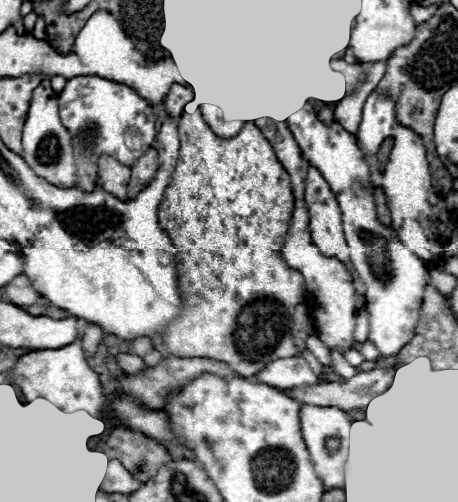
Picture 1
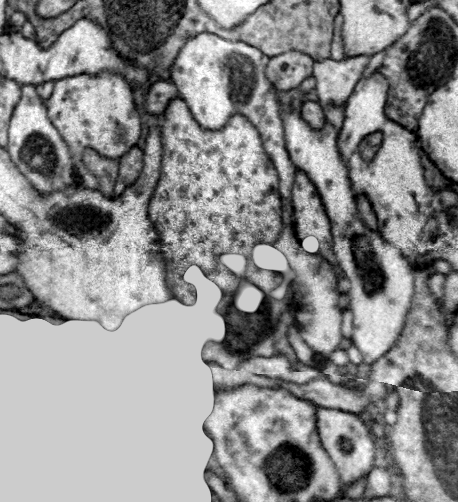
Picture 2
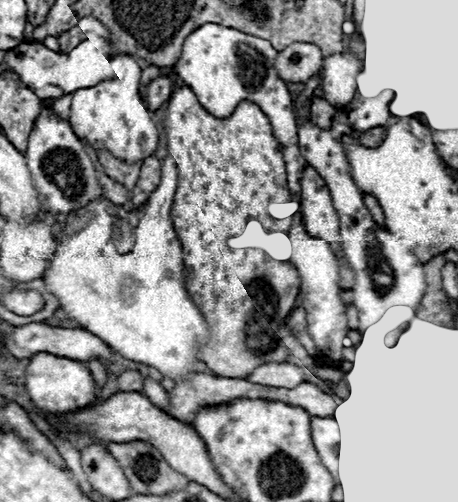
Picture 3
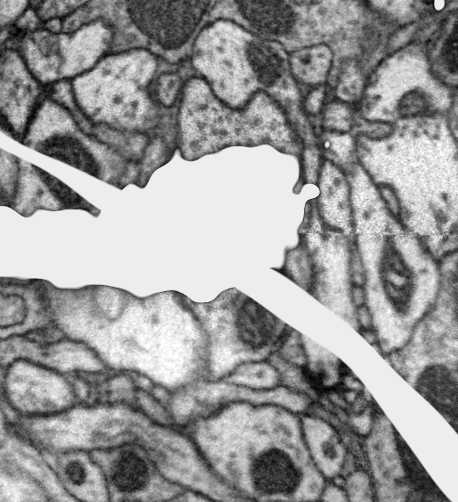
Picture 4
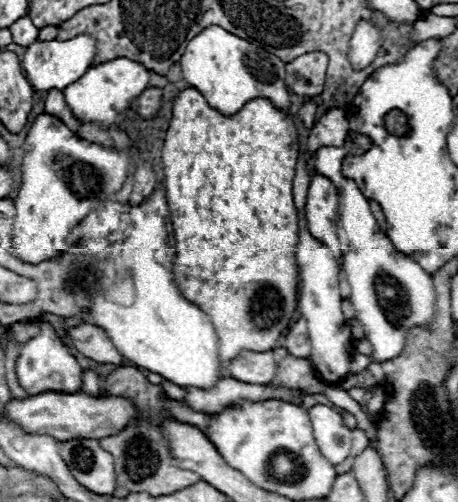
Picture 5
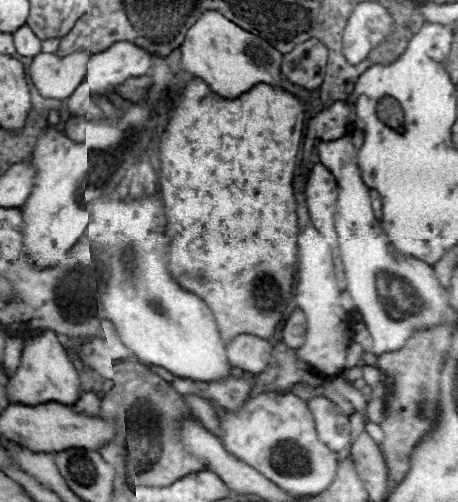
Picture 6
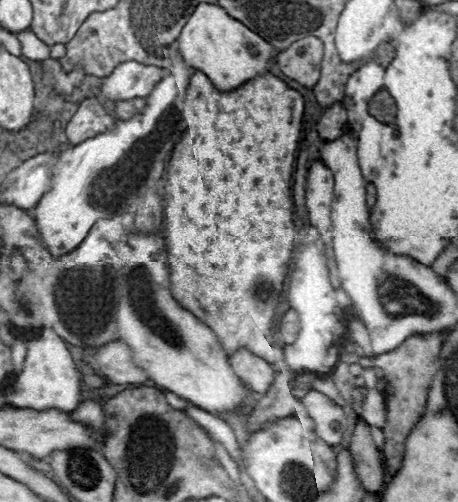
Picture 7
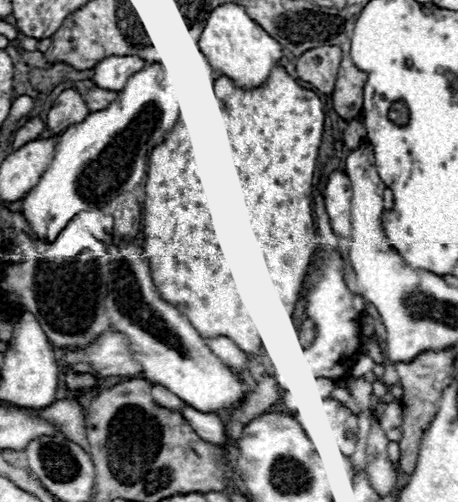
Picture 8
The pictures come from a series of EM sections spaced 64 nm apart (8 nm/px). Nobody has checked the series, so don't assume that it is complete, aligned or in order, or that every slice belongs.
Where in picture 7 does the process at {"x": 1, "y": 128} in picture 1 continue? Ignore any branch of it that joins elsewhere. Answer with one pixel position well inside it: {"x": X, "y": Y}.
{"x": 7, "y": 81}

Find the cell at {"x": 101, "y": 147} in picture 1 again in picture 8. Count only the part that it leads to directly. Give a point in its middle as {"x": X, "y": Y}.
{"x": 111, "y": 75}

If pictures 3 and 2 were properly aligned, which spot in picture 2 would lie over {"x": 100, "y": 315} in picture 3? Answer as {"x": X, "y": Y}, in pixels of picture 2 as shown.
{"x": 81, "y": 306}

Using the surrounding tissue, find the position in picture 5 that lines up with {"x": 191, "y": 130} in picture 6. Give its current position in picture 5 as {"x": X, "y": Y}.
{"x": 192, "y": 140}

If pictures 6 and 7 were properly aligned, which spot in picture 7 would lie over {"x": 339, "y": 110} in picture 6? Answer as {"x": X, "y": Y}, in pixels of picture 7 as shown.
{"x": 335, "y": 107}

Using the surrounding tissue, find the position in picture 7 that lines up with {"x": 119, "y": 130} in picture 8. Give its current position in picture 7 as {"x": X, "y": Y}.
{"x": 140, "y": 136}

